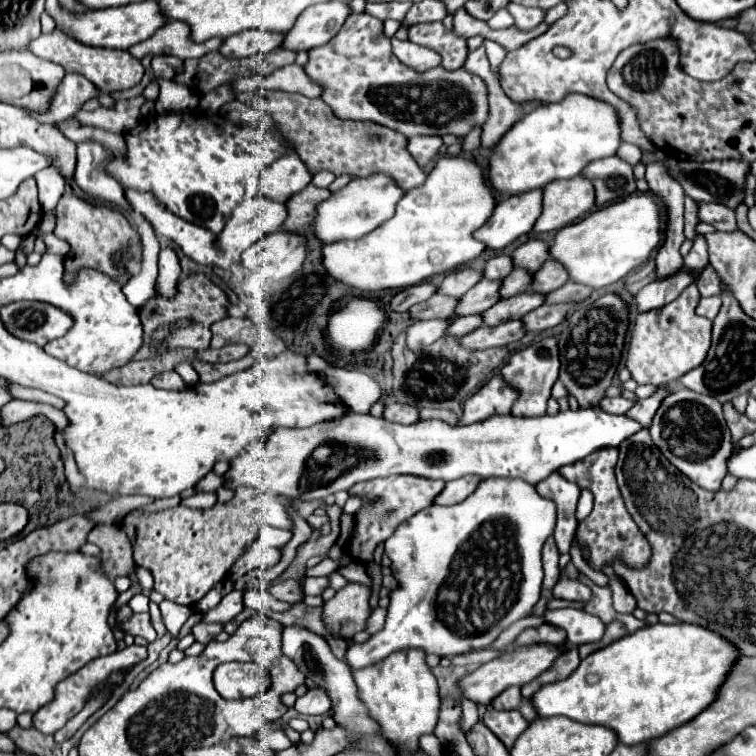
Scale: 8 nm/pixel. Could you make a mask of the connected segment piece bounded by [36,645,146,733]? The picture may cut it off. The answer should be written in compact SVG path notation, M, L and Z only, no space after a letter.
M130 645L122 651L112 653L112 655L92 659L88 665L84 665L84 669L78 669L76 673L72 673L72 677L66 677L64 681L60 681L60 685L56 685L56 699L52 699L52 703L48 703L44 709L38 709L38 713L36 713L36 729L42 733L56 733L58 729L64 727L64 723L68 719L72 719L76 713L82 711L84 703L88 701L92 689L98 683L104 683L110 677L110 673L120 671L120 669L128 669L144 659L146 659L146 647L142 647L142 645Z

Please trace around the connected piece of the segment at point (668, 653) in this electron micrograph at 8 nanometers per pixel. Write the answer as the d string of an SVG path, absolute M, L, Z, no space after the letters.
M656 623L590 653L570 677L542 685L530 701L540 717L564 715L578 723L604 725L616 733L620 743L640 745L706 709L736 657L734 645L704 627Z

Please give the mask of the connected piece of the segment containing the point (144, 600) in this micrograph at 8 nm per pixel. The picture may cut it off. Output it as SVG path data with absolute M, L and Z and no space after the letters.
M138 593L138 595L134 595L130 601L128 601L128 605L130 605L130 609L134 611L134 613L140 613L140 611L148 611L148 595L144 595L144 593Z

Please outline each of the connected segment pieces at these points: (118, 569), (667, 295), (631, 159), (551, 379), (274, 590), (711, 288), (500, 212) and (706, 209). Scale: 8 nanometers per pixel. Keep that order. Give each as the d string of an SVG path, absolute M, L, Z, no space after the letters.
M98 525L90 531L88 541L100 547L102 569L110 577L128 575L134 569L132 545L128 535L118 525Z
M680 269L680 273L672 273L672 277L660 281L656 279L654 283L648 283L642 291L638 291L636 295L636 303L638 303L638 311L650 311L650 309L658 309L668 305L670 301L674 301L684 287L688 287L690 283L694 283L694 277L688 277L688 273L684 273L684 269Z
M624 141L620 145L620 149L618 149L618 157L624 159L624 161L628 161L628 165L632 165L632 167L638 165L638 153L640 153L640 149L636 145L624 143Z
M538 335L530 347L520 349L510 357L510 361L500 369L500 373L504 373L502 377L520 391L520 397L512 407L512 415L540 417L546 413L546 401L550 399L550 389L558 379L558 367L560 367L560 357L558 357L556 335Z
M288 579L288 581L276 581L270 587L270 595L280 599L280 601L288 601L288 603L298 603L302 601L302 582L300 579Z
M708 265L708 267L698 275L696 285L698 285L702 297L720 295L720 291L722 291L722 281L720 281L720 277L716 275L716 271L714 271L710 265Z
M534 189L522 195L506 197L500 201L492 217L476 229L476 241L484 243L486 249L504 249L514 243L520 235L532 231L534 221L542 211L542 189Z
M696 203L698 205L698 217L700 221L706 221L710 225L714 225L718 231L734 231L736 229L736 217L734 217L734 209L728 209L720 203Z

